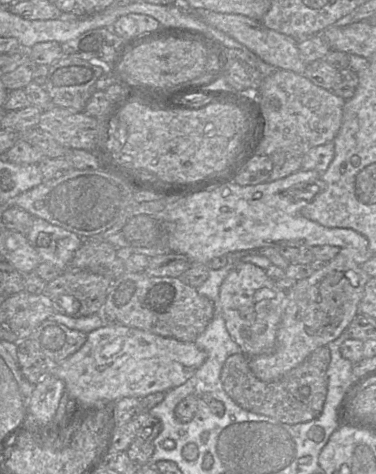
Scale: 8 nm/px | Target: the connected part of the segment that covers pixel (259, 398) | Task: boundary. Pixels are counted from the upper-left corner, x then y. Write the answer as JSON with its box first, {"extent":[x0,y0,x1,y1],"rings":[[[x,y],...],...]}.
{"extent":[221,346,330,424],"rings":[[[322,346],[278,380],[264,382],[253,374],[249,358],[241,352],[227,358],[222,367],[221,382],[227,395],[249,412],[268,416],[285,424],[304,423],[317,418],[323,410],[330,360],[329,348]]]}

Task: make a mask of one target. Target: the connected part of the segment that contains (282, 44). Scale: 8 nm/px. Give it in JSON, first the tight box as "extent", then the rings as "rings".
{"extent":[189,9,306,75],"rings":[[[189,9],[207,25],[229,35],[262,59],[265,63],[281,70],[288,70],[303,75],[306,64],[300,57],[298,41],[293,37],[279,33],[264,26],[261,21],[248,18],[239,14],[225,14],[207,9]]]}

